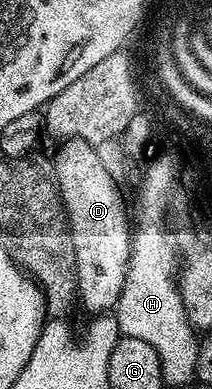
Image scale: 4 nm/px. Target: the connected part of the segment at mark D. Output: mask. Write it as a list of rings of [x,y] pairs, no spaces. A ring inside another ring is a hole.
[[[70,138],[56,154],[56,174],[54,181],[60,188],[60,198],[64,201],[64,209],[68,216],[68,232],[72,236],[74,260],[76,261],[76,293],[79,301],[89,310],[89,315],[107,314],[120,299],[122,288],[126,284],[126,272],[131,256],[132,232],[130,210],[124,207],[124,198],[112,179],[106,163],[91,142],[83,142],[80,138]]]

